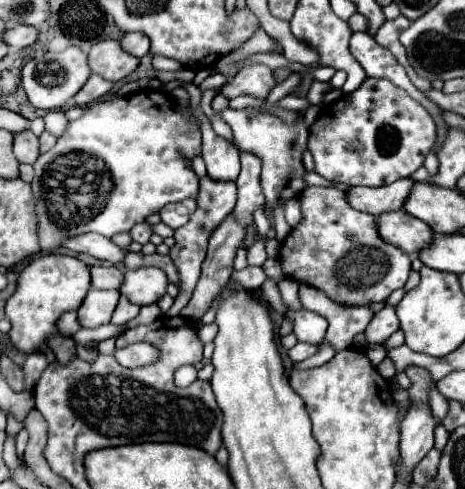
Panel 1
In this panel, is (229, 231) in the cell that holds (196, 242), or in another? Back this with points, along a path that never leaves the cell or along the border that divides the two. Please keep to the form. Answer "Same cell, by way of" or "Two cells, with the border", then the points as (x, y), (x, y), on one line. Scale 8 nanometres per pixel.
Two cells, with the border (180, 316), (182, 310), (191, 300), (192, 292), (199, 282), (211, 233), (231, 215)

